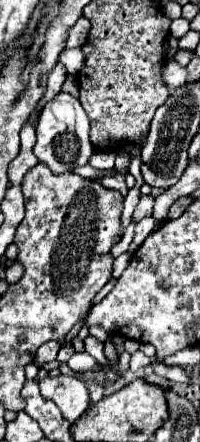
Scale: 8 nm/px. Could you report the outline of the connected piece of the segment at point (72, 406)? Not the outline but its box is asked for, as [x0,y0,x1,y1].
[40,375,88,425]

